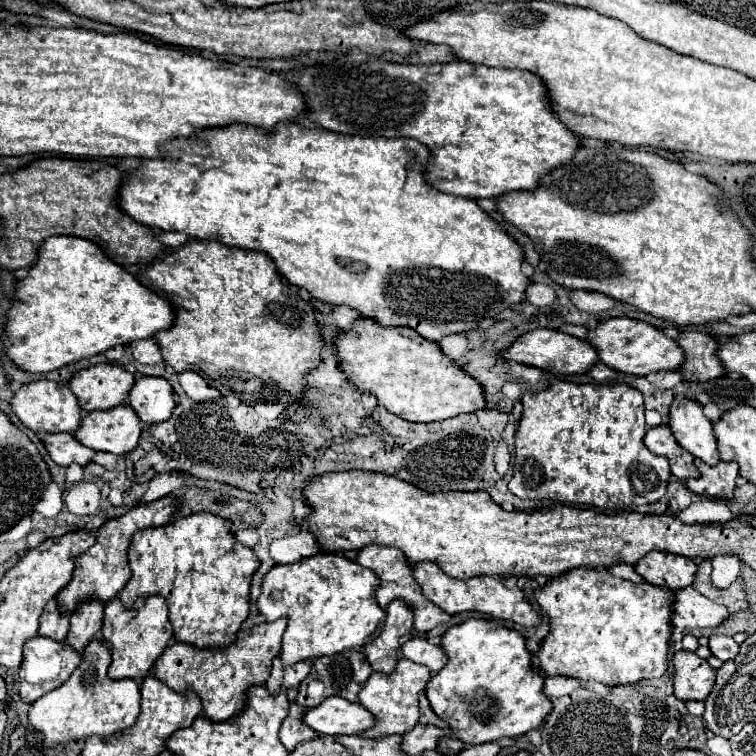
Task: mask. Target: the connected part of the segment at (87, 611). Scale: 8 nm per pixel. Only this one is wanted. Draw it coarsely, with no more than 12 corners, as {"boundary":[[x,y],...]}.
{"boundary":[[100,602],[80,606],[66,642],[84,652],[102,626]]}

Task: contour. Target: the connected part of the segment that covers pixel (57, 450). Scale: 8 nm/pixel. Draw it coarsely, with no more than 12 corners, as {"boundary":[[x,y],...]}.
{"boundary":[[46,434],[44,446],[60,466],[86,466],[96,454],[72,434]]}

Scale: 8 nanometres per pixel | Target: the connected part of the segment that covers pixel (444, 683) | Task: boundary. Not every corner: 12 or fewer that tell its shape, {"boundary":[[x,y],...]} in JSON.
{"boundary":[[468,618],[426,696],[458,740],[540,728],[552,704],[516,630]]}

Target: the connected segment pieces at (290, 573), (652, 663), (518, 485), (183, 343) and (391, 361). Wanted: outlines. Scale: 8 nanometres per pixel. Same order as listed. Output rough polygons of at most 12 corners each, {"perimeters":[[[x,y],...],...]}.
{"perimeters":[[[330,552],[274,566],[258,612],[282,664],[370,642],[378,576]],[[574,568],[536,590],[546,676],[660,678],[674,596]],[[574,384],[522,398],[510,492],[626,510],[670,466],[644,398]],[[192,240],[144,270],[156,340],[240,402],[304,406],[318,312],[268,254]],[[362,318],[336,356],[408,422],[486,408],[484,386],[408,326]]]}

